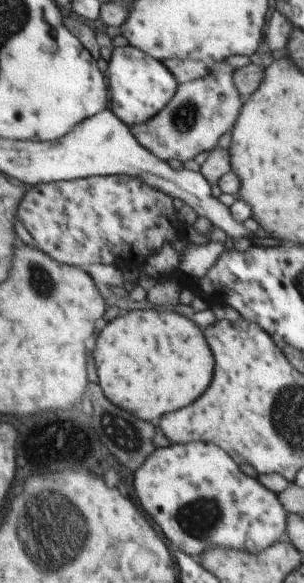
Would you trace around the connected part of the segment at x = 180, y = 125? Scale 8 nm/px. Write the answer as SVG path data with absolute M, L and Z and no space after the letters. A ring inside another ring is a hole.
M225 61L214 64L209 68L210 73L203 79L197 79L197 81L187 81L187 83L178 83L177 91L175 95L171 97L171 101L167 102L167 105L156 113L148 120L144 120L139 125L131 125L129 131L135 139L150 151L155 157L159 157L161 161L171 161L171 159L177 159L177 161L189 161L189 159L195 159L197 155L201 153L207 153L215 149L220 137L223 137L224 133L227 133L228 129L235 125L236 117L239 117L239 109L243 105L244 101L240 100L240 93L233 81L233 72L235 68L231 65L227 65Z

